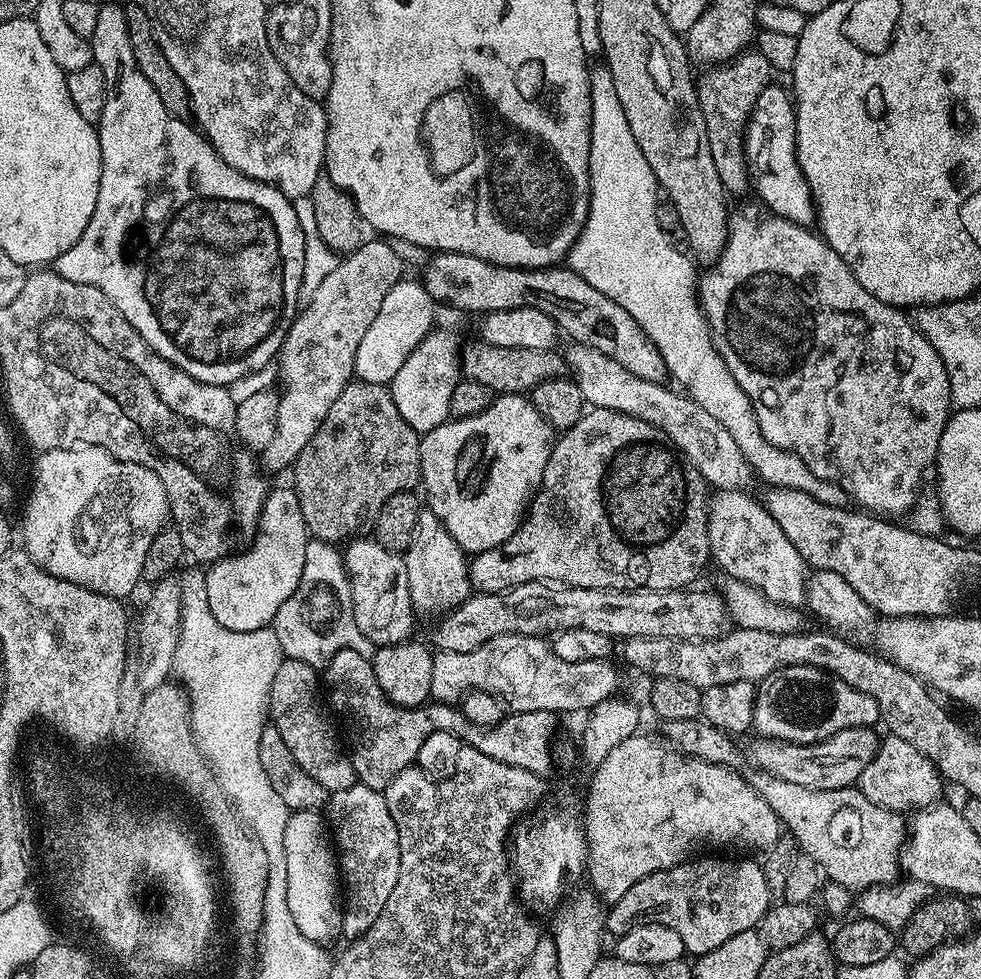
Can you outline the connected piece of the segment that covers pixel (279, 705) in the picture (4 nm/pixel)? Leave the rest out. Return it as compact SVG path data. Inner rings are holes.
M287 658L281 659L278 674L274 676L274 686L270 686L268 714L270 723L276 727L278 734L282 734L282 742L286 742L290 754L294 754L294 762L298 762L298 766L302 766L302 770L306 770L306 774L310 774L310 778L314 778L314 782L318 782L318 786L322 786L331 794L338 790L352 788L358 781L351 756L346 754L345 749L341 747L338 740L338 745L336 745L336 740L332 737L332 732L328 729L323 714L320 713L322 700L321 697L320 700L316 697L316 691L321 691L321 688L322 680L317 669L311 668L306 662L298 662Z

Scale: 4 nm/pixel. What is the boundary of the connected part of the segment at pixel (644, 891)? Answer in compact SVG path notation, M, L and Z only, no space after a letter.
M704 854L701 860L689 859L661 872L642 878L642 882L634 882L618 902L607 909L604 926L609 937L619 938L630 930L643 924L661 924L678 930L678 938L682 938L685 953L693 957L704 956L710 950L718 950L722 942L730 942L734 934L753 931L767 914L774 897L766 886L766 874L759 863L752 860L723 860L720 854Z

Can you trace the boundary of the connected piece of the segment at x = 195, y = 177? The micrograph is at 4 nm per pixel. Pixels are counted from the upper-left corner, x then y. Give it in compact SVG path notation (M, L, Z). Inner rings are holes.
M119 3L100 4L98 22L94 26L90 43L92 59L105 75L105 108L98 123L102 150L102 178L98 186L98 202L94 206L94 214L86 230L82 230L82 238L78 238L78 242L74 242L74 246L66 250L66 254L62 254L54 261L54 271L62 278L70 278L70 282L89 284L102 290L102 294L106 294L106 298L110 298L110 302L118 306L122 318L126 318L126 322L130 322L130 326L138 330L140 337L158 355L166 358L171 364L178 365L183 372L190 374L196 380L201 380L203 384L227 386L252 372L261 371L265 367L264 363L271 356L273 359L284 345L288 325L297 315L298 305L302 300L300 283L303 280L304 240L298 218L295 217L294 204L272 184L251 180L250 177L231 168L226 162L222 162L222 158L213 150L212 145L187 119L172 116L166 111L162 106L162 98L158 98L158 93L154 90L154 86L150 86L146 74L138 70L134 58L134 46L130 46L128 19ZM255 348L256 356L244 356Z

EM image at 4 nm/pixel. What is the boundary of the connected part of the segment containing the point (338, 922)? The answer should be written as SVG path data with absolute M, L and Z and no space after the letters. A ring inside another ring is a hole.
M319 811L292 812L282 838L286 854L286 902L298 930L321 946L342 933L342 877L338 871L338 856L330 843L326 820Z

